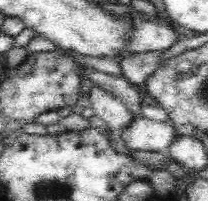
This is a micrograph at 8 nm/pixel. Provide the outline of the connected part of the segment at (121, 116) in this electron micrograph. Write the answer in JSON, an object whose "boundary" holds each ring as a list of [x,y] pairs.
{"boundary":[[[93,85],[89,93],[90,107],[114,132],[120,132],[136,119],[127,105],[114,98],[110,93],[105,93],[96,85]]]}

